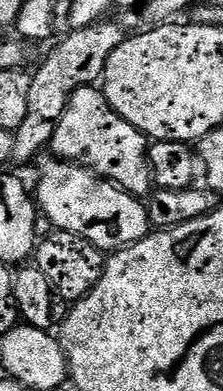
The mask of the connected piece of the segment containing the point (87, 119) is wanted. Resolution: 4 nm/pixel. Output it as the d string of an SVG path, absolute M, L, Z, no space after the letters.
M98 85L83 86L69 100L65 113L53 132L50 153L64 162L73 162L76 166L86 166L95 171L100 178L107 178L118 186L124 186L130 194L147 196L152 193L153 179L151 165L147 159L149 139L129 120L125 120L103 95Z

